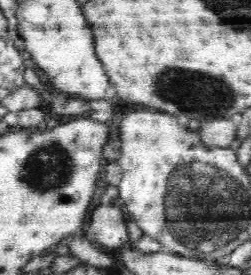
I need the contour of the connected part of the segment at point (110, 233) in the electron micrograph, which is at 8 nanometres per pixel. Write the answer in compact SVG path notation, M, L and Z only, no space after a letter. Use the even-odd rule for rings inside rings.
M99 205L93 210L90 223L90 238L99 247L114 252L129 245L126 220L116 205Z

